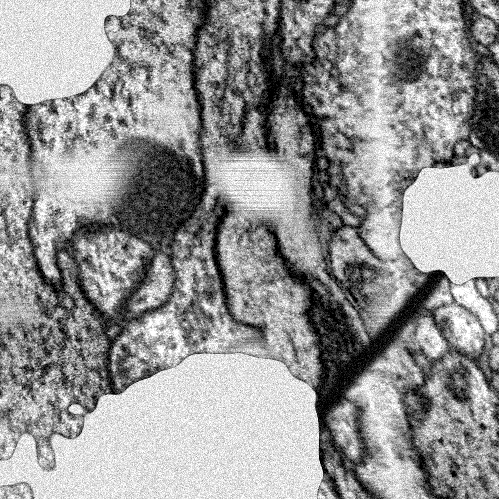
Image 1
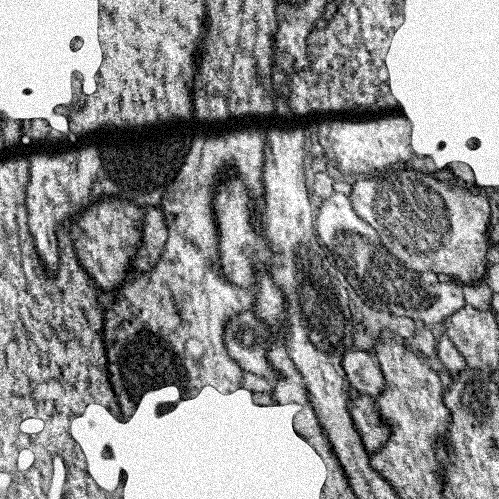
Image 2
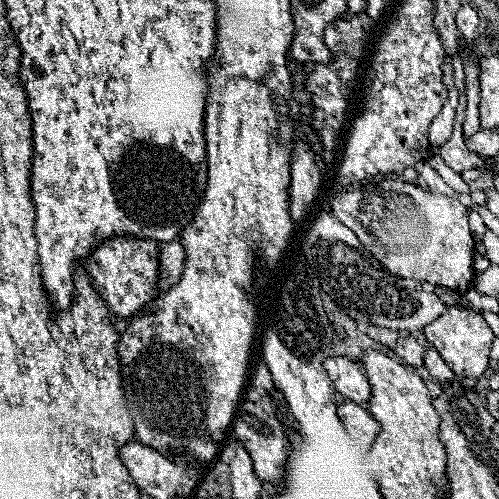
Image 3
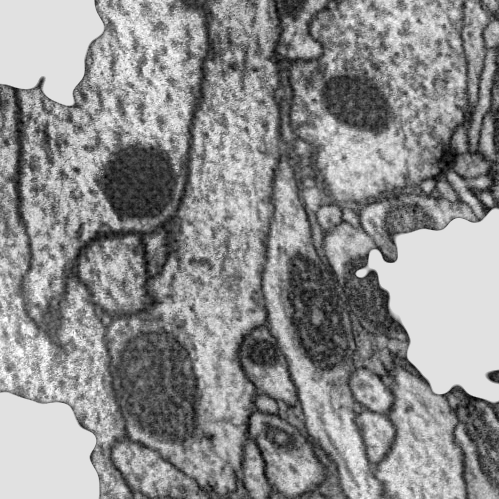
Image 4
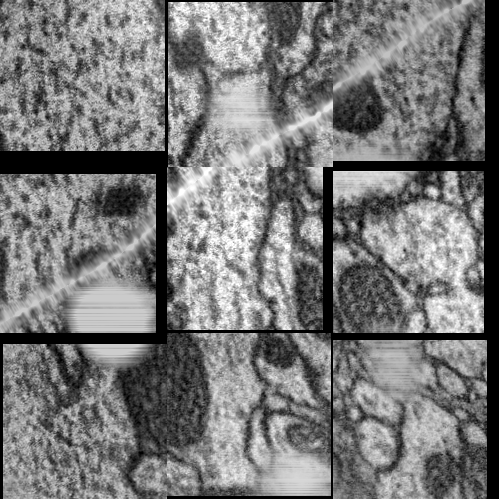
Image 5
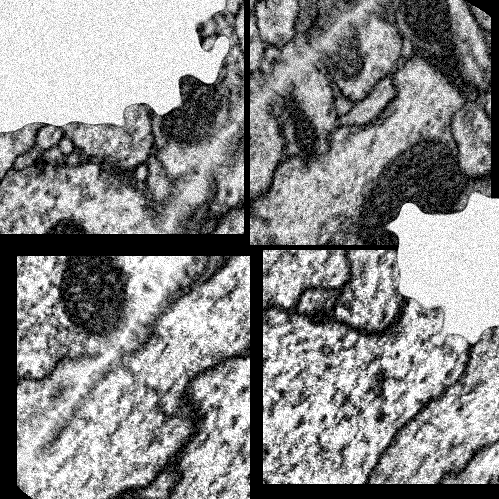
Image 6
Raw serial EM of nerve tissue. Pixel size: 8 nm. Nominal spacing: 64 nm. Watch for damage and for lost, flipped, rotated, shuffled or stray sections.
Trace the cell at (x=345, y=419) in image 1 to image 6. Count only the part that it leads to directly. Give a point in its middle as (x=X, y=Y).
(x=276, y=12)

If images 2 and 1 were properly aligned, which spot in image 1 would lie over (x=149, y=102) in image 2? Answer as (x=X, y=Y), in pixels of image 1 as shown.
(x=157, y=88)

